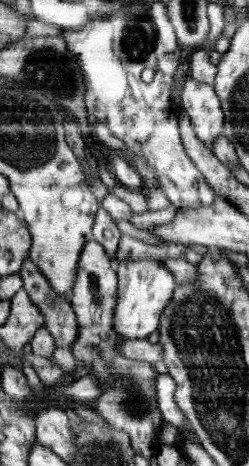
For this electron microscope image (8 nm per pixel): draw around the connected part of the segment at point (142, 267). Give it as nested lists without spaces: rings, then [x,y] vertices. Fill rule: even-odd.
[[[156,258],[119,262],[116,271],[120,284],[117,286],[116,312],[113,318],[115,330],[122,340],[148,339],[154,330],[158,330],[160,314],[172,300],[177,279]]]

